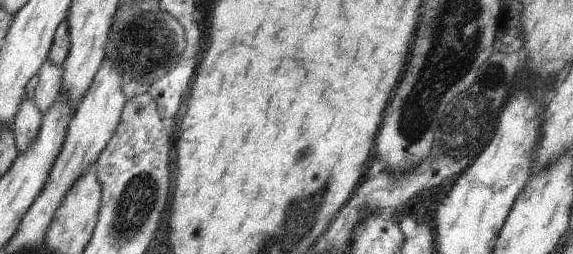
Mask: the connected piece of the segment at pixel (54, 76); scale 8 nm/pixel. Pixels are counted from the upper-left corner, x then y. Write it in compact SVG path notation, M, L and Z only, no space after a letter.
M49 58L39 68L37 77L39 77L39 83L33 91L31 91L31 97L37 104L41 115L45 115L51 105L59 99L61 95L61 79L63 79L63 68L53 65Z

